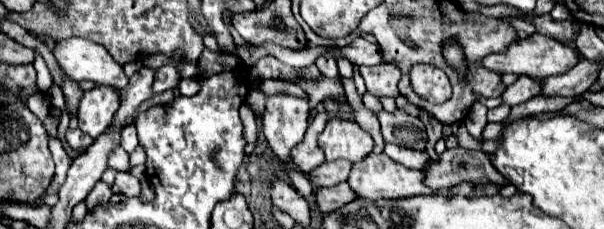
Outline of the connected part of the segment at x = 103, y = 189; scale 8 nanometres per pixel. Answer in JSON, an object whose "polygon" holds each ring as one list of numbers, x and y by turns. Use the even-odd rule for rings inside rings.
{"polygon":[[98,181,96,187,88,193,88,199,86,199,86,207,88,207,88,211,92,211,96,205,104,205,104,203,108,203,110,197,112,197,112,189,110,189,110,185]]}

